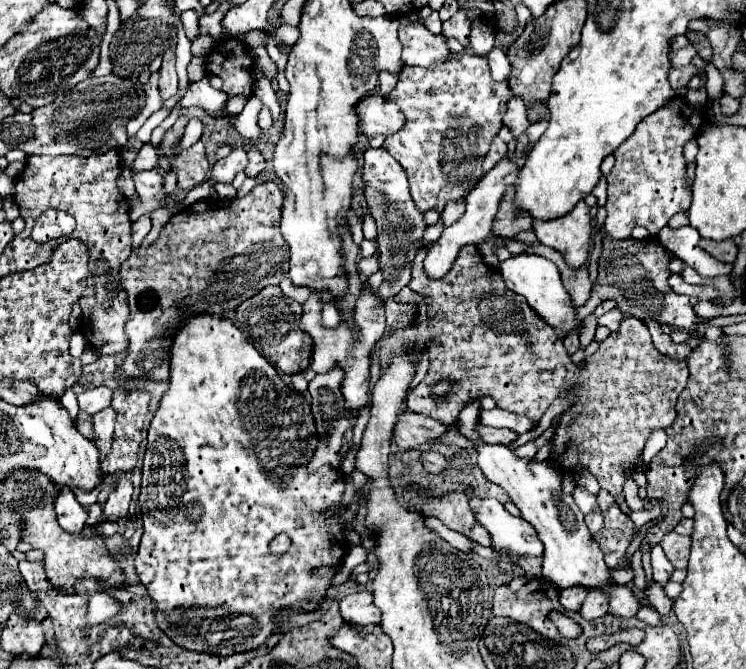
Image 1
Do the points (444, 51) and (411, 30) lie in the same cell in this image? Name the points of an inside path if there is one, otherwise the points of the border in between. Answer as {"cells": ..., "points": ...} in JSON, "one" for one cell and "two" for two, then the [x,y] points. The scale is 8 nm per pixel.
{"cells":"one","points":[[443,50]]}

